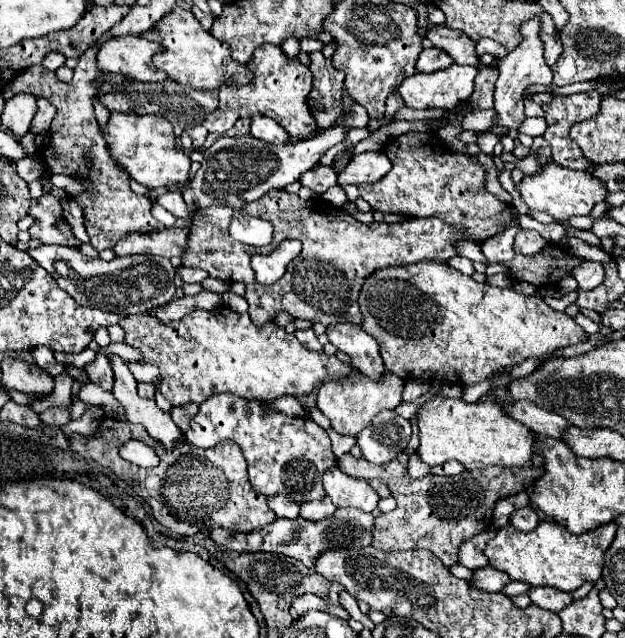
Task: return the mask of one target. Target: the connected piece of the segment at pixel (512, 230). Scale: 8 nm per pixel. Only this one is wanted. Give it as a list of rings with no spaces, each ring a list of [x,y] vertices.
[[[519,225],[507,228],[505,231],[498,233],[495,237],[489,237],[487,241],[481,243],[483,255],[487,257],[489,263],[505,263],[513,259],[513,242],[515,235],[521,231]]]

